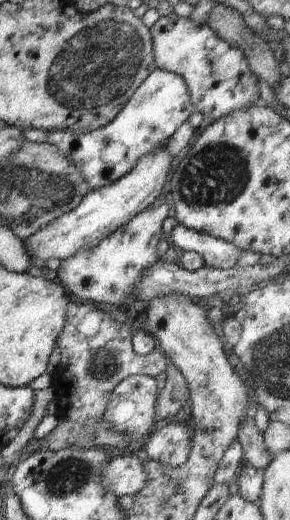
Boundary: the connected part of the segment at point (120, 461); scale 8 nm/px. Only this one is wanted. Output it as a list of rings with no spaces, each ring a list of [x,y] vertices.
[[[133,454],[117,455],[102,468],[102,484],[108,492],[117,497],[135,496],[148,482],[148,473],[144,463]]]

